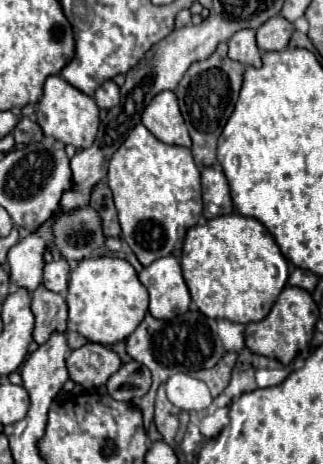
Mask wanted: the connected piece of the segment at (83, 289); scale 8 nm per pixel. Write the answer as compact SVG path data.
M85 258L71 272L69 292L67 292L69 320L77 324L77 332L89 342L99 342L113 346L125 340L139 326L141 318L147 314L149 292L139 282L137 272L127 260L121 258Z

